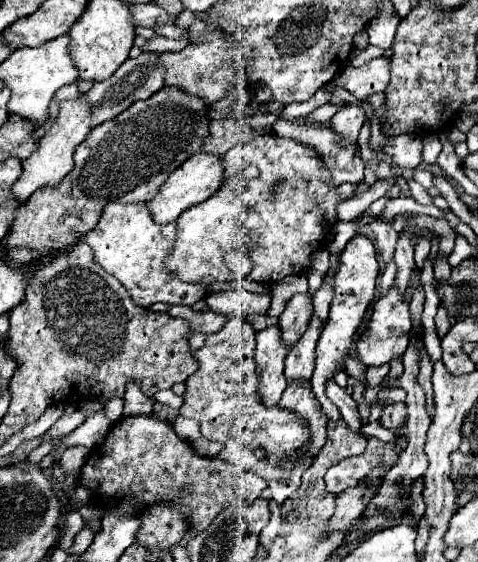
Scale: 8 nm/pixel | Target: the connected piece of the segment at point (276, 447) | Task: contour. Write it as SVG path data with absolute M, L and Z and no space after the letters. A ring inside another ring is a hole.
M244 321L244 327L236 337L214 347L204 345L202 349L196 349L194 355L200 367L194 375L188 377L180 415L200 421L202 435L210 441L218 441L224 445L224 451L220 451L222 459L232 457L232 441L244 443L244 447L248 449L246 467L268 481L272 499L282 505L298 489L302 473L312 463L312 457L302 457L302 461L298 461L298 449L304 447L308 441L306 423L302 423L298 415L290 415L290 411L278 411L278 407L262 405L256 393L258 375L252 347L256 347L256 331L248 321ZM282 459L296 461L286 483L280 483L284 475L284 471L280 469Z

